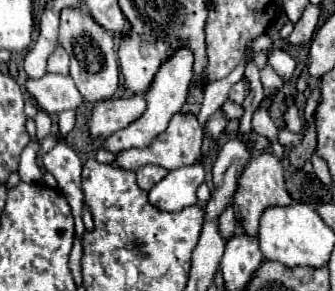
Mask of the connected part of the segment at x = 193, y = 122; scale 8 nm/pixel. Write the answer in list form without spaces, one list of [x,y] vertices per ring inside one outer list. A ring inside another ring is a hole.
[[[176,112],[168,124],[168,128],[146,148],[146,150],[126,150],[122,154],[118,154],[112,162],[112,166],[116,168],[124,168],[124,170],[132,170],[136,172],[140,166],[146,164],[158,164],[166,170],[176,170],[178,166],[190,166],[198,160],[200,156],[200,146],[202,146],[202,128],[198,124],[196,114],[182,114]]]

